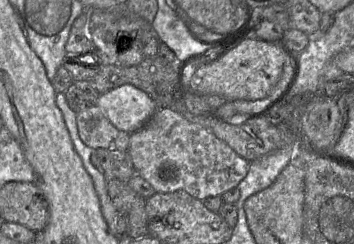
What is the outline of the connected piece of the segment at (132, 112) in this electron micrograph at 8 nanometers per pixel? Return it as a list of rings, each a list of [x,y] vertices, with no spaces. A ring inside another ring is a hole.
[[[131,84],[100,94],[96,105],[117,129],[129,134],[140,129],[158,109],[147,93]]]

